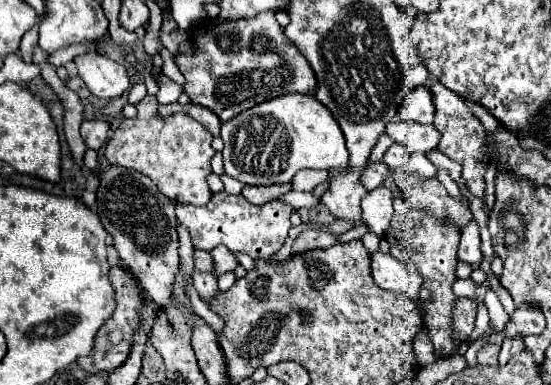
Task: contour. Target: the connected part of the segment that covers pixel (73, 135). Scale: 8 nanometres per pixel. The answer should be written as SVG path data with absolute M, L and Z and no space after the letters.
M35 47L35 59L33 63L41 65L41 77L53 87L53 91L59 95L63 107L65 107L65 137L67 137L67 143L71 147L71 153L75 157L75 161L81 165L83 161L83 153L87 151L81 135L79 135L79 125L83 121L83 105L81 105L81 99L65 87L65 83L57 77L55 73L55 67L47 63L47 53L39 47Z

